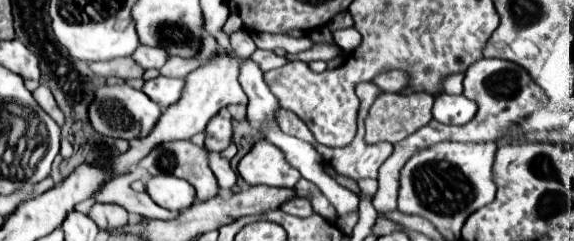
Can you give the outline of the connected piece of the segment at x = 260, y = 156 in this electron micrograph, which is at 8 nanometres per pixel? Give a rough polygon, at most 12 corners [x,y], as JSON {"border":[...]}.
{"border":[[261,139],[239,161],[249,185],[293,187],[301,173]]}

